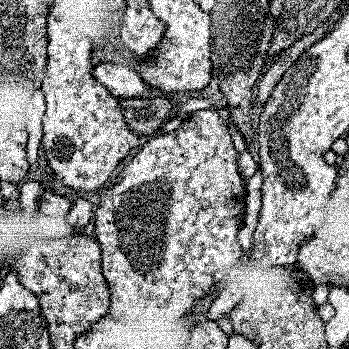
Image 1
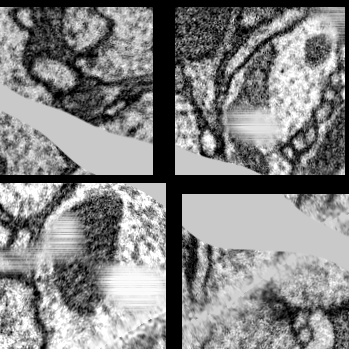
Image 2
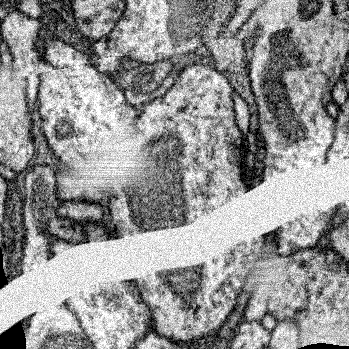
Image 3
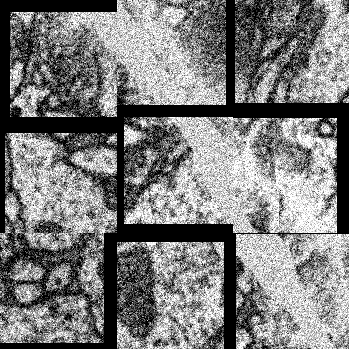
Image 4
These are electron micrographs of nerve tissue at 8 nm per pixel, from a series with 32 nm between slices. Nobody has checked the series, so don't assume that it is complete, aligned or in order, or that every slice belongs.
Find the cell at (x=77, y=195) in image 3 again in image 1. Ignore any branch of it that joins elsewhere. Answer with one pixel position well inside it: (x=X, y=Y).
(x=49, y=204)

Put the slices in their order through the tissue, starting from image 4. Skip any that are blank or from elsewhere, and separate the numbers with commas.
4, 1, 2, 3

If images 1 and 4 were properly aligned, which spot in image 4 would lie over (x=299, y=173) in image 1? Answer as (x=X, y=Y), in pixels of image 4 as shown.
(x=296, y=151)

